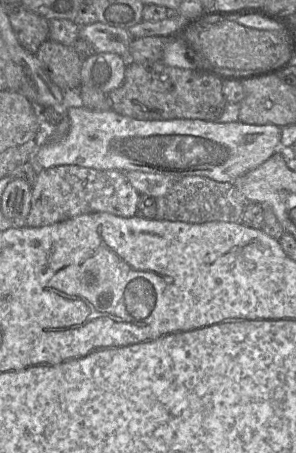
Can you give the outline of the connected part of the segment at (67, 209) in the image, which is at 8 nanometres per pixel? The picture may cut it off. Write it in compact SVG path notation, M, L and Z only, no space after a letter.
M59 165L39 169L32 185L31 209L26 219L29 227L41 227L76 216L108 212L122 217L138 214L140 193L130 184L124 172L78 165Z

